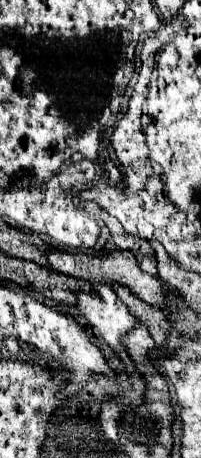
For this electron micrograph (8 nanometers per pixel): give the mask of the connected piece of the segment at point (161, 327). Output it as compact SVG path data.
M112 285L114 293L118 295L118 299L128 307L128 311L142 323L148 327L152 339L158 343L158 345L164 345L164 337L166 333L170 331L170 323L166 321L164 317L164 311L160 307L154 307L154 305L148 305L144 301L140 301L138 297L134 297L128 289L124 289L122 285Z

